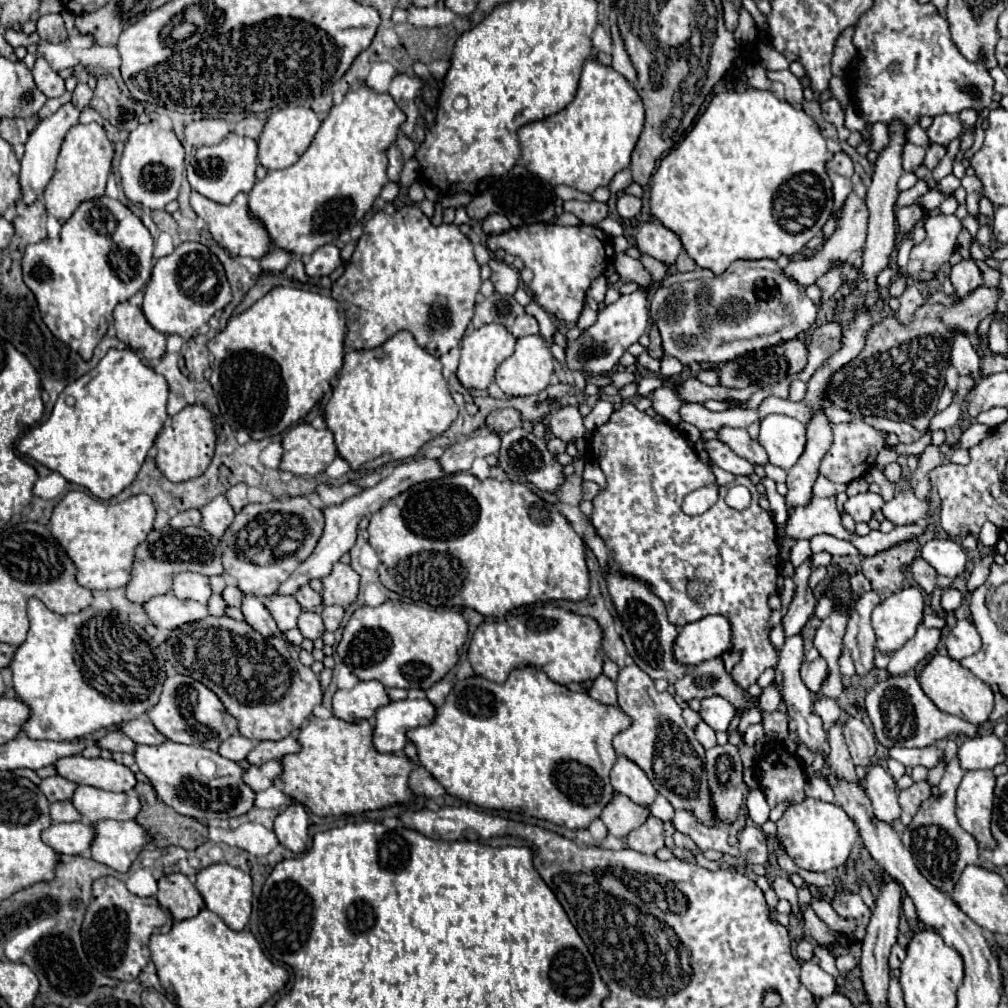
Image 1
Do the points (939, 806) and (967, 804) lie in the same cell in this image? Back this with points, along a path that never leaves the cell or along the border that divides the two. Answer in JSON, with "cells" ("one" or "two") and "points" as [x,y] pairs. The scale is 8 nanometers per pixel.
{"cells":"two","points":[[965,772],[964,778],[957,790],[956,815],[960,825],[976,839],[981,849]]}

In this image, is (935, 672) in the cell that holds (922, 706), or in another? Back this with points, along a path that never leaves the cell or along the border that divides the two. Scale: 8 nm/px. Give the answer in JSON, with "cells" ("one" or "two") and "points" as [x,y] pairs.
{"cells":"two","points":[[917,677],[922,691],[928,695],[938,709],[979,726]]}

